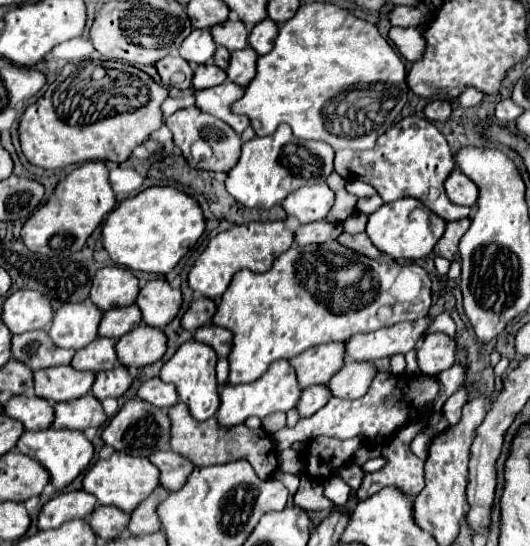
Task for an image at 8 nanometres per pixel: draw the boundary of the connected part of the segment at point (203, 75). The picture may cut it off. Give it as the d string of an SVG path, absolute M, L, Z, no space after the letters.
M213 61L209 63L203 63L203 65L197 65L195 67L195 73L193 73L193 89L195 91L201 91L201 89L207 89L207 87L215 87L219 83L223 83L227 79L225 71L219 69Z

